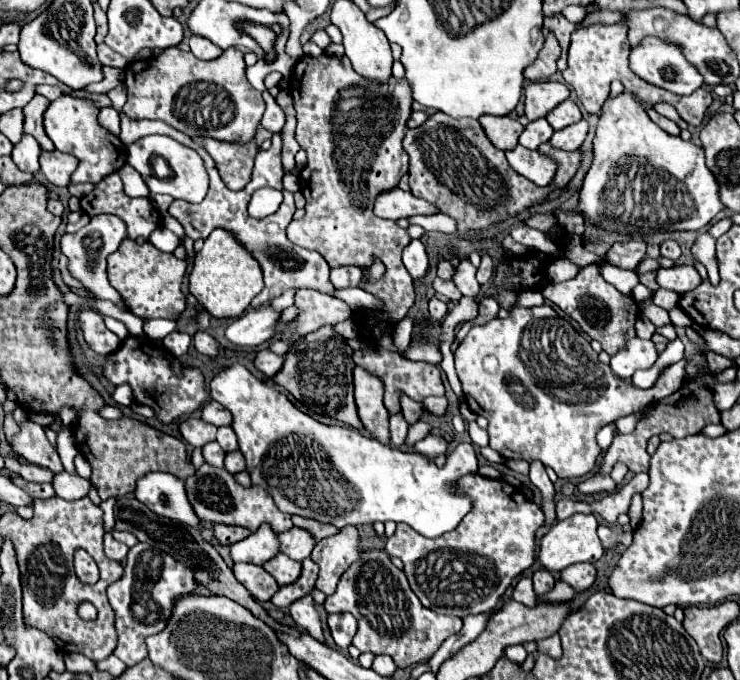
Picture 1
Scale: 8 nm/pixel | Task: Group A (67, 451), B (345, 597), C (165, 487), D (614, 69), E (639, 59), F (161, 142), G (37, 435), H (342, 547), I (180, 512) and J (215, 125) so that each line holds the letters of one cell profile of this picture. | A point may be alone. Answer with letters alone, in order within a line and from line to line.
A
B
C I
D
E
F
G
H
J

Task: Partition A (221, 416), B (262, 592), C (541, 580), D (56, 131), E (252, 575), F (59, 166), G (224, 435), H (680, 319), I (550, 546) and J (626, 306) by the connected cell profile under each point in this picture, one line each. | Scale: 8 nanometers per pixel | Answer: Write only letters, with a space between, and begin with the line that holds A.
A
B E
C
D
F
G
H
I
J

